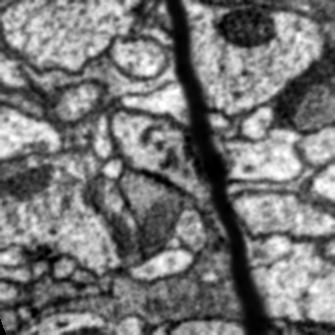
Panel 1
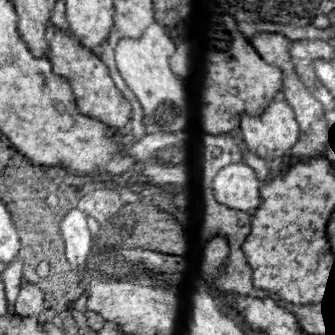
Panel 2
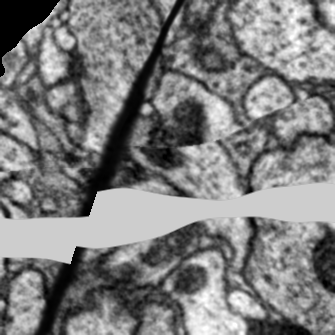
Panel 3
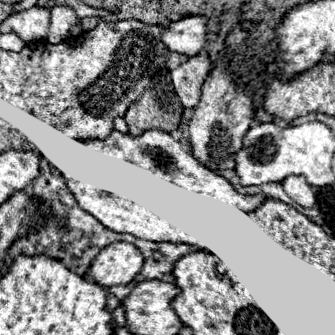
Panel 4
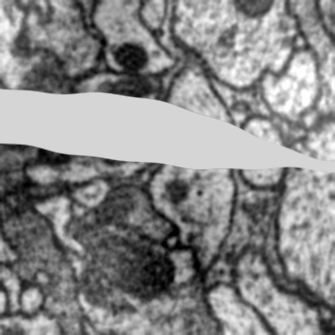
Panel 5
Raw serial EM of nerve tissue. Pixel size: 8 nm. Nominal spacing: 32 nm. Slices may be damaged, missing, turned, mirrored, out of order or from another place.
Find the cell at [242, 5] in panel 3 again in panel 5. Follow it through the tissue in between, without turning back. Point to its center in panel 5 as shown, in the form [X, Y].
[322, 222]

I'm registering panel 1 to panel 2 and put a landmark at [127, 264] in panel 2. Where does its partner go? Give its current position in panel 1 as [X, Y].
[123, 226]

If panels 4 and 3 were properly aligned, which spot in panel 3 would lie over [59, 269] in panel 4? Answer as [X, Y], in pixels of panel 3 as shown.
[251, 51]

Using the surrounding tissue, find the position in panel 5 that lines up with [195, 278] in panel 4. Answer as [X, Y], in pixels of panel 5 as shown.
[244, 65]

